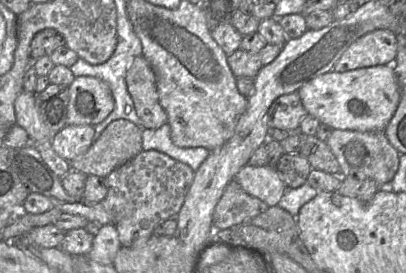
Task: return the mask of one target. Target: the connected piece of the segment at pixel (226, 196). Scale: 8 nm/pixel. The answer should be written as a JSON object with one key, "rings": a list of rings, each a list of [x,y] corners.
{"rings":[[[232,179],[224,189],[212,217],[214,230],[232,229],[268,210],[269,206],[248,194]]]}

